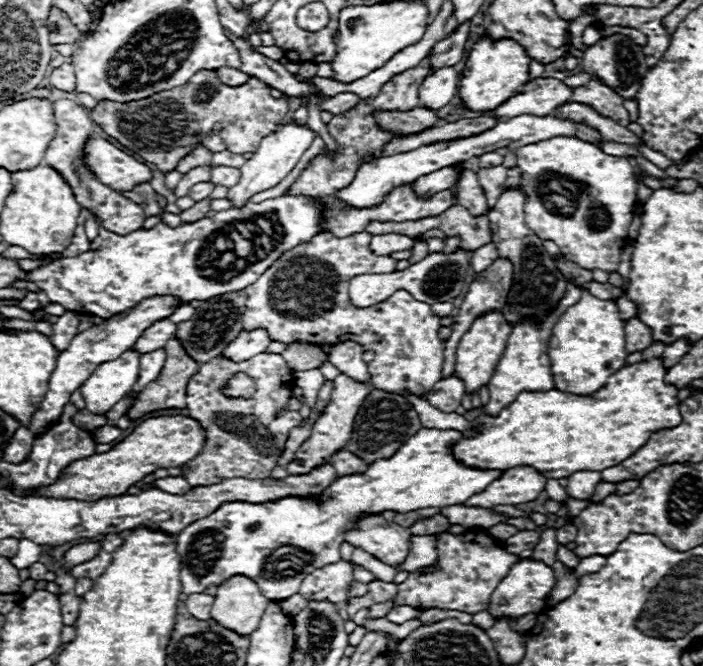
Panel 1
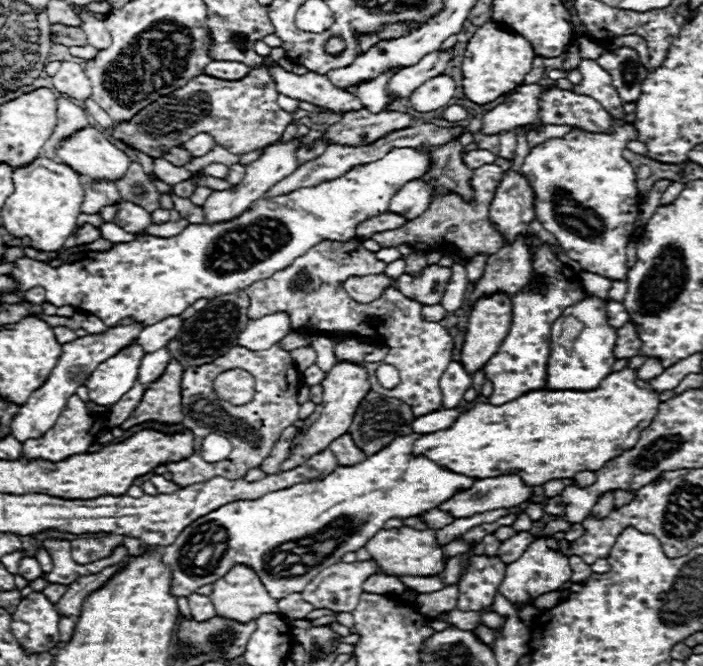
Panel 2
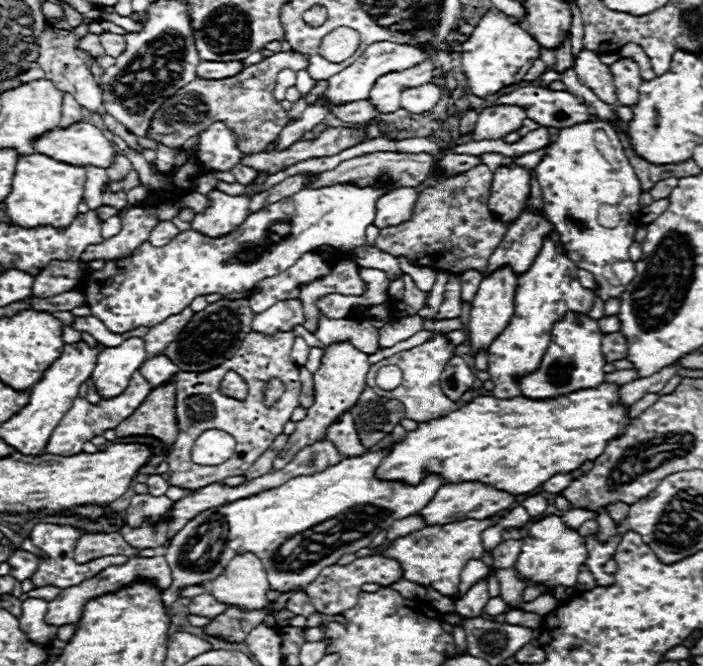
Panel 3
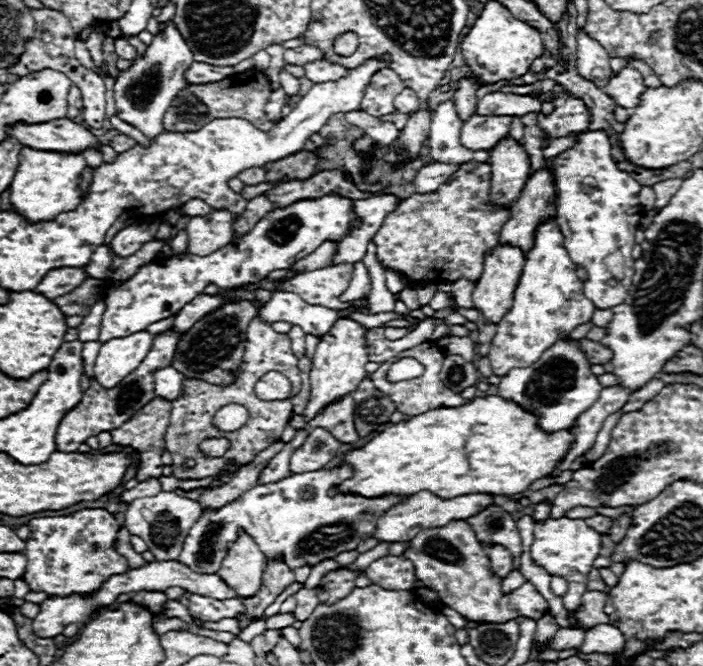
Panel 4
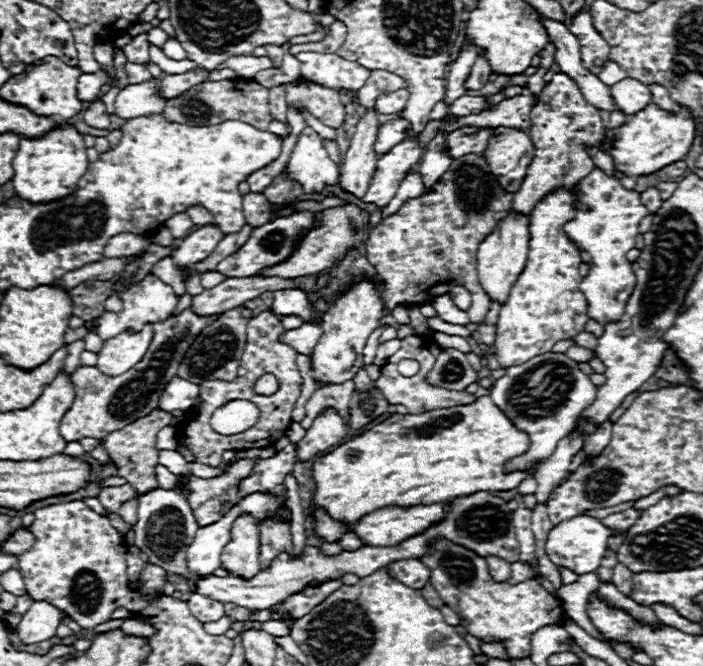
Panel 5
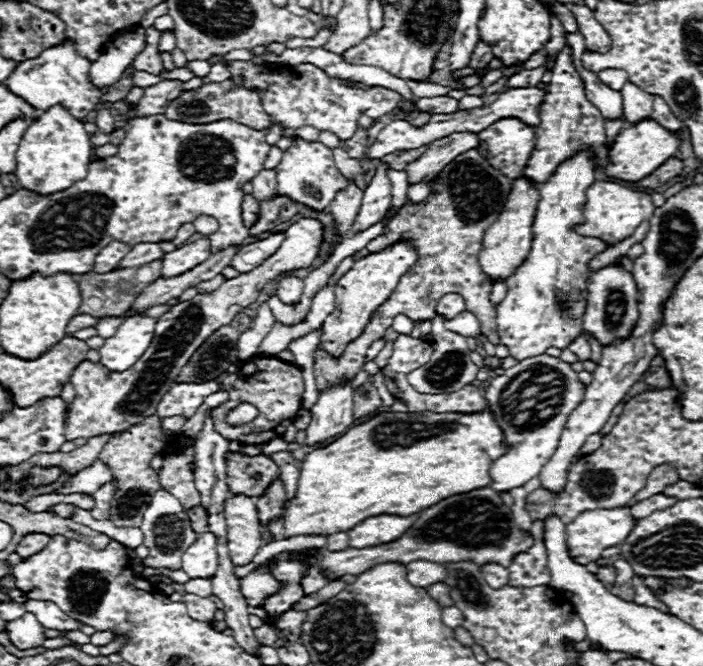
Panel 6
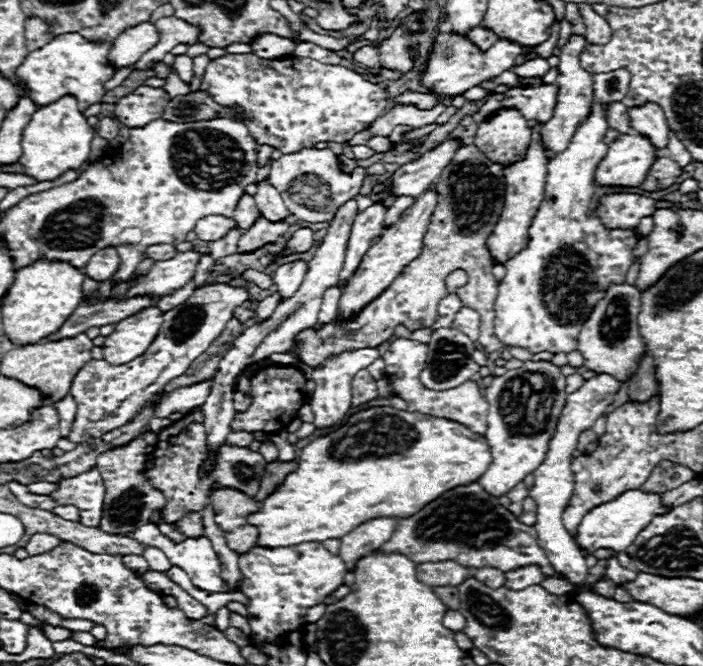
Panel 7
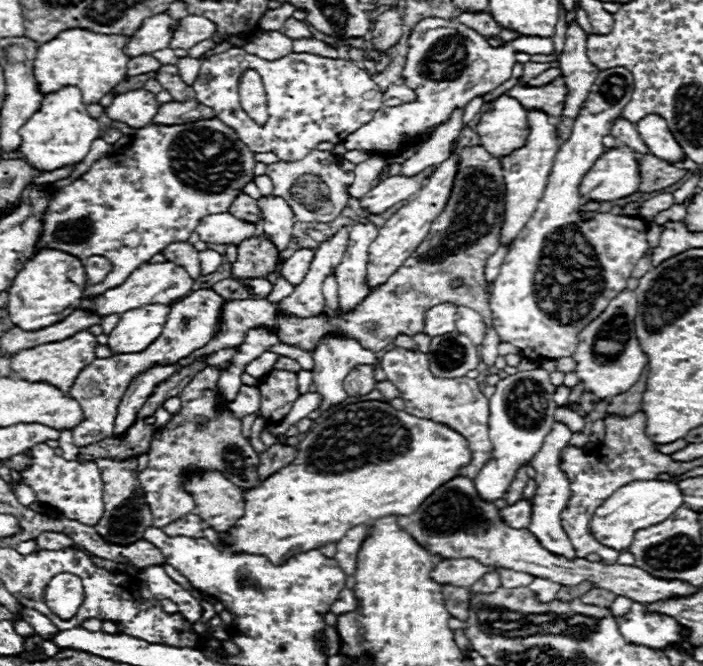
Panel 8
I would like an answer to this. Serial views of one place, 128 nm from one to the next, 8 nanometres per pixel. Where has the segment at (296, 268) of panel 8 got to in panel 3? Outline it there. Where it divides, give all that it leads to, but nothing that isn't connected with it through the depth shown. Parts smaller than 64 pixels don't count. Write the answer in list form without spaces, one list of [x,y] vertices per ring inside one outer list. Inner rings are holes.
[[[284,300],[280,304],[274,304],[262,314],[256,314],[252,320],[252,330],[274,336],[278,332],[290,332],[294,326],[304,322],[302,304],[298,300]],[[322,316],[316,338],[326,346],[332,342],[350,342],[366,354],[374,354],[380,348],[378,330],[368,320],[328,320]]]

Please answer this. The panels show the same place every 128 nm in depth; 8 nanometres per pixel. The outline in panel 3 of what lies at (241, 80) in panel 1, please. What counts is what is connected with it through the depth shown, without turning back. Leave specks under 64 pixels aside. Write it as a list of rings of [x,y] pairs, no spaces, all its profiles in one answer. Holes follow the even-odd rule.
[[[202,60],[196,68],[196,74],[200,78],[230,78],[230,76],[236,76],[244,70],[242,62],[206,62]]]

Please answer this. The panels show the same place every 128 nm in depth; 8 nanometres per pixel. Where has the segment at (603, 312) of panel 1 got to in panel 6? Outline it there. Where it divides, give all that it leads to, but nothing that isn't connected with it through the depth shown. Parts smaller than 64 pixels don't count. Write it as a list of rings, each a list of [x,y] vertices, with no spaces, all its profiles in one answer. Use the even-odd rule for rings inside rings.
[[[548,354],[522,360],[490,382],[484,398],[488,400],[496,422],[504,428],[508,444],[512,444],[510,452],[500,456],[500,460],[496,460],[490,468],[492,490],[506,492],[540,474],[542,466],[556,452],[570,412],[584,400],[584,388],[586,386],[578,380],[578,374],[568,362]]]

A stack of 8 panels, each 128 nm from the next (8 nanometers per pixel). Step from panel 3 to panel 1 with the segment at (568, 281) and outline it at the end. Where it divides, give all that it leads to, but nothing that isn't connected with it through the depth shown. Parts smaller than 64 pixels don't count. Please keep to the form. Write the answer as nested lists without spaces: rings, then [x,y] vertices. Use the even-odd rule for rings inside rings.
[[[568,284],[568,292],[564,294],[564,300],[556,306],[556,312],[552,312],[552,320],[544,320],[542,326],[536,326],[528,320],[524,320],[524,324],[518,324],[512,328],[512,334],[508,338],[506,350],[492,374],[492,380],[488,384],[490,390],[490,402],[486,404],[484,412],[490,416],[498,416],[498,412],[502,412],[502,408],[506,408],[508,404],[512,404],[516,400],[516,396],[520,392],[544,392],[544,390],[552,390],[554,388],[554,378],[550,372],[550,358],[548,358],[548,338],[552,334],[552,326],[556,322],[558,316],[562,316],[562,312],[576,304],[582,296],[582,288]]]

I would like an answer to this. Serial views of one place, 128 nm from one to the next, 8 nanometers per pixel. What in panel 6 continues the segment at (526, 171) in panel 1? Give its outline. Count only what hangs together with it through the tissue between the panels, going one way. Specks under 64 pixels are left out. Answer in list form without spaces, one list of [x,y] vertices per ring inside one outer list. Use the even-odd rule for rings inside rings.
[[[596,180],[588,190],[586,190],[586,204],[584,204],[584,224],[576,226],[574,230],[582,236],[592,236],[598,238],[610,246],[620,244],[628,236],[634,234],[634,230],[640,226],[640,222],[650,220],[654,214],[654,204],[648,194],[634,192],[626,186],[620,186],[616,182],[606,182],[606,180]],[[610,264],[590,274],[588,278],[588,308],[584,312],[584,332],[590,332],[598,338],[600,344],[610,344],[612,338],[624,338],[634,328],[638,320],[636,308],[636,282],[632,272],[622,266]]]

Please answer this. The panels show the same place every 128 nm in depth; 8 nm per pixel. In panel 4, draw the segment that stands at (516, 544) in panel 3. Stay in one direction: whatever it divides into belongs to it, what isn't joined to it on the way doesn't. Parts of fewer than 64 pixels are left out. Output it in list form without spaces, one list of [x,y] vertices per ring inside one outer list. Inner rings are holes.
[[[492,546],[490,550],[488,550],[488,558],[490,558],[490,566],[492,566],[492,570],[500,576],[500,578],[504,578],[504,576],[508,576],[510,574],[510,570],[512,570],[512,552],[508,550],[508,548],[504,548],[504,546]]]

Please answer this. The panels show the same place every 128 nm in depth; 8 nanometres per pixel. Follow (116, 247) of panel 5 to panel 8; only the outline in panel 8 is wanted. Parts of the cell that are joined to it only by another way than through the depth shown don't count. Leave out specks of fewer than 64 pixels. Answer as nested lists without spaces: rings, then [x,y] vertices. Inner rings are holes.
[[[92,256],[84,262],[84,270],[88,272],[88,284],[98,284],[112,270],[112,264],[104,256]]]

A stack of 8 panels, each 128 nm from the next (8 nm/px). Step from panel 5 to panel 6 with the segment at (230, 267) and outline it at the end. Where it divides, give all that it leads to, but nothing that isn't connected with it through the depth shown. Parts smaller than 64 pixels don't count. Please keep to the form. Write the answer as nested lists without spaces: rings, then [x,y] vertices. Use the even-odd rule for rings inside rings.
[[[276,232],[276,234],[270,234],[264,240],[256,240],[256,242],[244,246],[232,258],[232,264],[230,266],[236,268],[238,272],[248,272],[248,270],[260,266],[268,256],[272,256],[280,248],[280,244],[282,244],[284,238],[286,238],[286,232]]]

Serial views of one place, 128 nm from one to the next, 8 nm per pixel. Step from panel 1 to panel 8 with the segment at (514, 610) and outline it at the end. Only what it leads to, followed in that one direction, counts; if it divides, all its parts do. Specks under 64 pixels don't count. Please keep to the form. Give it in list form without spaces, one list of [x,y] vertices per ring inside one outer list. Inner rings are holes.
[[[662,480],[632,482],[632,484],[616,490],[600,508],[596,508],[596,512],[590,520],[590,532],[600,544],[622,552],[632,544],[636,530],[642,530],[642,528],[648,528],[652,524],[666,520],[682,504],[684,504],[682,492],[680,492],[678,484],[674,484],[674,482],[662,482]]]

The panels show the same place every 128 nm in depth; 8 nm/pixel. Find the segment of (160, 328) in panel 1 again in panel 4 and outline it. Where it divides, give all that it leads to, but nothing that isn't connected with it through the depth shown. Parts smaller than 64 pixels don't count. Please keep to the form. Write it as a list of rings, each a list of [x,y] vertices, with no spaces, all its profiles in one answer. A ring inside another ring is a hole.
[[[200,294],[196,296],[196,300],[188,302],[174,318],[174,326],[172,330],[176,334],[182,334],[186,332],[188,328],[192,328],[192,324],[196,324],[196,320],[200,320],[200,316],[206,316],[208,312],[220,308],[224,304],[224,300],[216,294],[216,296],[206,296],[206,294]]]

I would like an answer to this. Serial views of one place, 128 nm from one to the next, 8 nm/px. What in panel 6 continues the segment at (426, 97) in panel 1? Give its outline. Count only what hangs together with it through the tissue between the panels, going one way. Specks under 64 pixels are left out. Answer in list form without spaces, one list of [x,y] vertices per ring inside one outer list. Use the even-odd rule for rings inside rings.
[[[232,62],[230,66],[232,82],[242,84],[244,88],[256,88],[260,92],[260,98],[264,100],[264,110],[272,116],[274,122],[286,124],[284,136],[294,138],[294,130],[302,126],[314,126],[316,130],[330,130],[340,140],[348,140],[356,128],[358,128],[358,116],[368,114],[370,118],[380,118],[384,114],[390,114],[392,110],[400,108],[402,96],[394,90],[372,86],[368,90],[350,88],[342,80],[332,80],[324,76],[324,72],[316,70],[310,64],[300,66],[284,66],[282,74],[276,74],[276,68],[264,68],[254,66],[252,62]]]

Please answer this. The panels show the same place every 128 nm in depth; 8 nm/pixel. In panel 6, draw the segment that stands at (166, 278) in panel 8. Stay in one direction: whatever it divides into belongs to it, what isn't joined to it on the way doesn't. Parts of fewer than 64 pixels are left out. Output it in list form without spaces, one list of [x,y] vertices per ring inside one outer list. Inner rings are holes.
[[[202,236],[196,242],[190,244],[182,244],[180,248],[176,248],[174,252],[164,254],[164,268],[162,268],[162,276],[178,276],[182,272],[192,270],[196,264],[204,262],[210,256],[210,238]]]

